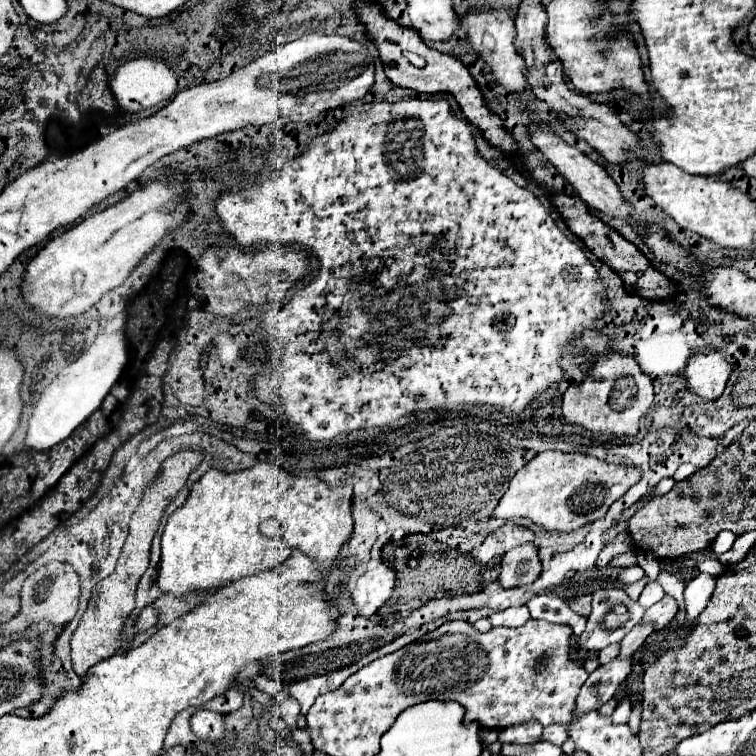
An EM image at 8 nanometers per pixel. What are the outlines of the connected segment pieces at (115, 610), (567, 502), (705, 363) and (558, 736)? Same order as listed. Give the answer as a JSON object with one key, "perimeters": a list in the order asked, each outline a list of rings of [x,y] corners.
{"perimeters":[[[[178,451],[176,455],[170,455],[162,465],[160,465],[160,473],[154,481],[150,481],[144,489],[144,495],[140,499],[140,505],[136,507],[136,511],[132,513],[130,519],[130,533],[126,537],[122,555],[118,559],[116,571],[96,583],[94,591],[92,591],[92,599],[88,605],[88,611],[82,615],[74,635],[72,635],[72,667],[76,671],[76,675],[84,681],[84,677],[88,675],[88,669],[96,663],[100,663],[102,659],[112,657],[114,653],[120,651],[122,643],[120,643],[120,635],[122,635],[122,627],[128,615],[132,613],[132,609],[136,607],[136,587],[140,577],[144,575],[146,567],[148,567],[148,559],[150,559],[150,543],[152,537],[160,525],[160,517],[164,513],[164,509],[168,507],[168,503],[178,495],[178,491],[184,487],[188,475],[200,465],[202,461],[202,453],[200,451]]],[[[544,451],[526,463],[510,479],[508,491],[500,499],[492,517],[520,519],[528,517],[546,531],[576,531],[606,515],[608,507],[618,501],[634,483],[638,483],[642,471],[634,465],[616,465],[586,453]]],[[[710,351],[710,353],[694,353],[688,365],[682,371],[682,377],[686,379],[686,385],[692,393],[696,393],[702,399],[714,401],[724,393],[724,387],[732,375],[734,367],[726,361],[722,351]]],[[[548,725],[548,727],[544,727],[542,741],[550,741],[550,743],[554,743],[554,745],[562,745],[566,739],[568,739],[568,729],[558,727],[558,725]]]]}

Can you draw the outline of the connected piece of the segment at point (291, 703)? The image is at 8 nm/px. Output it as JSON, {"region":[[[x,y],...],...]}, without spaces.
{"region":[[[284,697],[284,699],[278,699],[278,709],[280,709],[280,717],[294,729],[296,727],[296,719],[300,715],[300,705],[296,703],[296,699],[292,697]]]}

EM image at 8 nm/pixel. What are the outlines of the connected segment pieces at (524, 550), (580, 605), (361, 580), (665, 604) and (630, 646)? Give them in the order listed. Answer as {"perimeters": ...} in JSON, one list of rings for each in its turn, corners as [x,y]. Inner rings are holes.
{"perimeters":[[[[524,543],[514,549],[510,549],[502,557],[502,573],[500,583],[504,589],[510,587],[524,587],[528,583],[534,583],[540,575],[540,559],[538,559],[538,547],[534,543]]],[[[582,595],[582,597],[578,597],[578,599],[574,599],[572,603],[570,603],[570,609],[572,611],[576,611],[578,615],[588,615],[590,613],[590,601],[592,601],[592,595]]],[[[382,563],[380,567],[370,569],[356,579],[350,593],[352,603],[364,617],[370,617],[390,599],[394,583],[396,583],[396,571],[390,565]]],[[[666,595],[664,599],[660,599],[656,605],[652,605],[650,609],[646,609],[644,621],[652,621],[656,625],[656,629],[664,629],[678,613],[678,603],[674,597]]],[[[638,623],[638,625],[626,635],[626,639],[620,643],[622,647],[620,647],[620,655],[618,655],[618,657],[630,657],[630,655],[644,643],[644,639],[646,639],[652,631],[654,631],[652,625],[648,625],[648,623]]]]}

